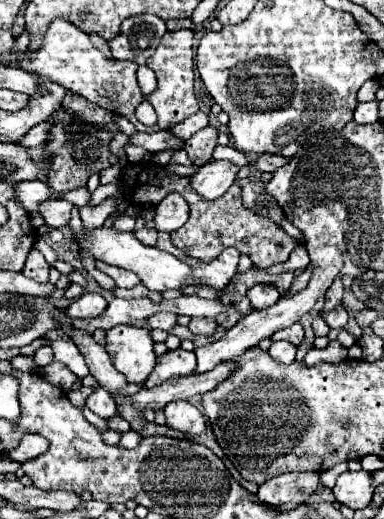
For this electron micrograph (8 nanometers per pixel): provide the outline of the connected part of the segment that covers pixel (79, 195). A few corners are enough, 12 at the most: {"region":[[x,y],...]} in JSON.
{"region":[[87,186],[75,188],[73,192],[59,194],[75,206],[85,206],[91,200]]}

